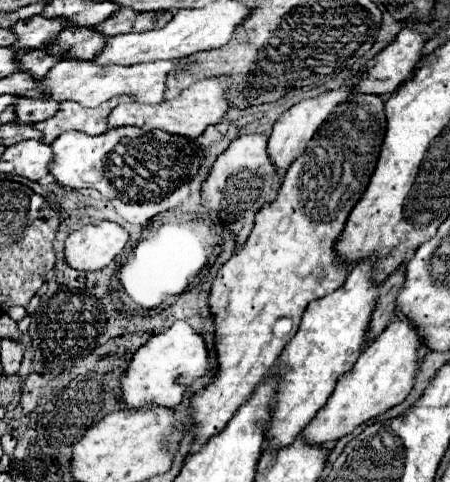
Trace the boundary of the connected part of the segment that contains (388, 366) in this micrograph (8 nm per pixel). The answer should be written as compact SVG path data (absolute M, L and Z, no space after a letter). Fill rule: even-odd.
M395 318L383 330L383 334L361 352L359 360L353 364L353 370L345 372L339 378L327 404L317 412L313 422L303 428L301 438L305 438L305 442L309 442L311 446L333 444L339 438L351 434L363 422L401 404L413 388L417 364L423 354L427 354L427 350L423 350L417 330L409 326L409 320Z

